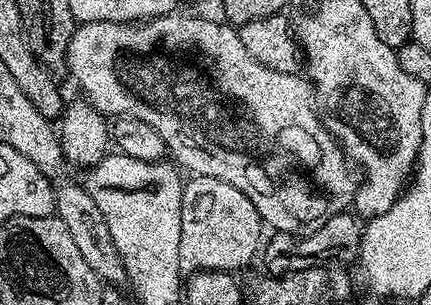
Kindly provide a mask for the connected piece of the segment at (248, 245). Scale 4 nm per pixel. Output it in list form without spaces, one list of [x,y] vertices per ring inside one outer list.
[[[193,175],[190,180],[184,184],[181,193],[179,261],[182,276],[196,275],[199,271],[237,273],[256,255],[258,258],[262,246],[261,215],[249,198],[239,193],[235,185],[227,185],[227,181],[202,175]]]

